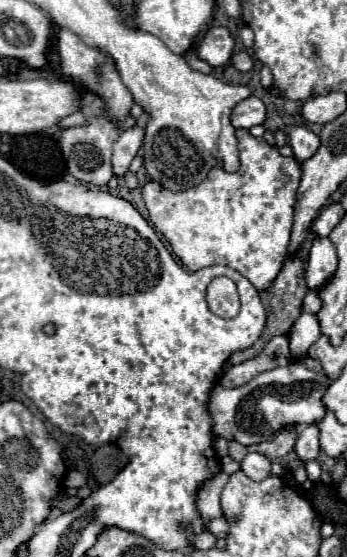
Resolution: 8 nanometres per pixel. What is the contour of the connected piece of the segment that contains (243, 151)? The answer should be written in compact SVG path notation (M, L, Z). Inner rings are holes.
M238 130L238 142L240 170L236 174L224 172L218 164L200 186L180 194L172 194L148 180L142 186L142 198L150 212L150 222L170 242L172 252L184 266L194 272L214 264L230 266L246 276L256 290L266 290L288 256L296 202L296 194L288 196L288 190L298 190L300 164L282 156L278 148L264 140L252 138L248 130ZM260 190L268 190L268 194L260 194ZM228 234L232 234L232 252L224 246Z

